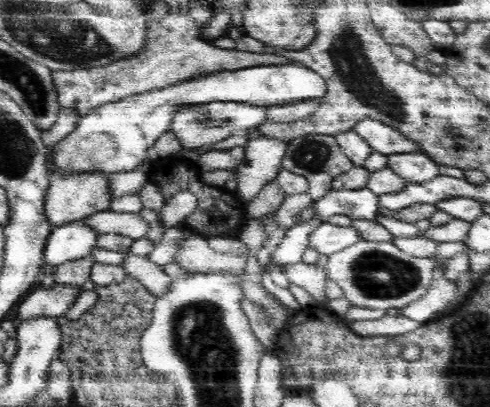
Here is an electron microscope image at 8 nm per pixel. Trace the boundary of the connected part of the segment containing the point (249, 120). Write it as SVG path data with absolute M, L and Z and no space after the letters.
M213 101L199 105L183 105L176 112L167 133L173 133L180 140L183 151L195 151L261 126L268 121L267 115L263 106L243 102Z

